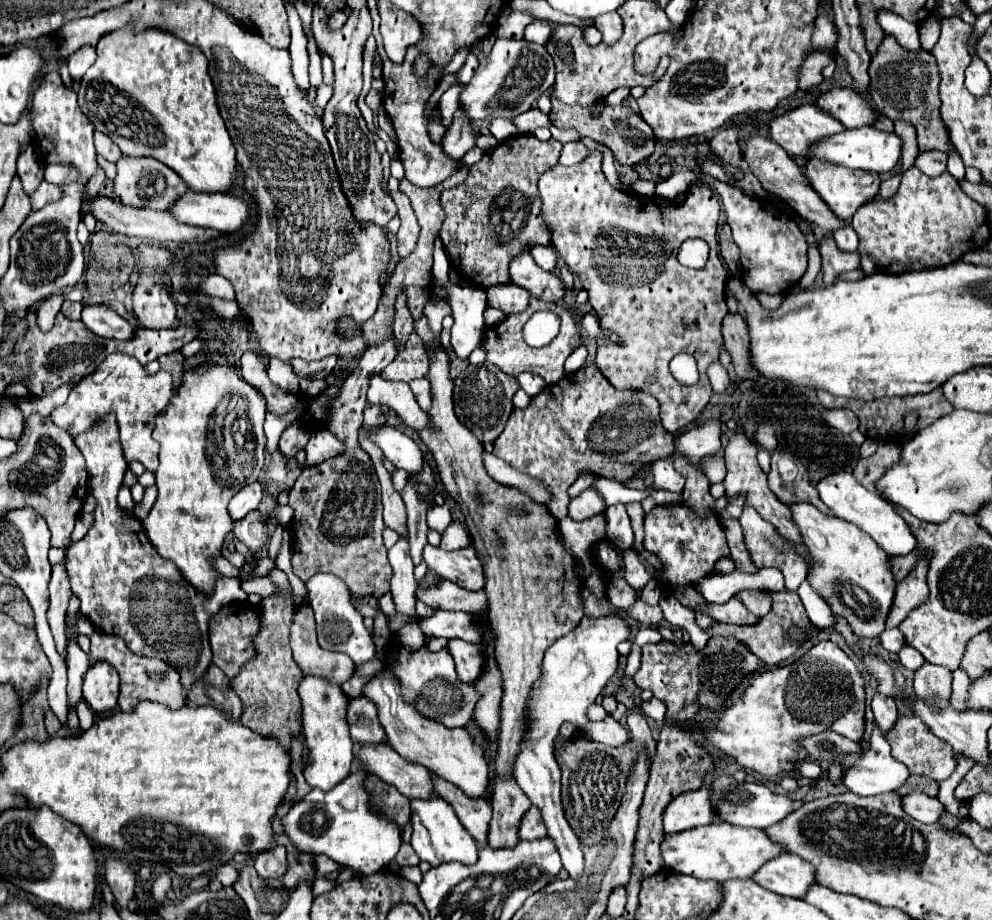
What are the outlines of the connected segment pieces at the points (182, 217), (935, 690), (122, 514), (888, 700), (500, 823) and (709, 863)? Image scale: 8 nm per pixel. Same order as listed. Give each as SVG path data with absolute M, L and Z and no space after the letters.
M187 191L167 209L179 223L233 233L247 221L247 203L229 193Z
M925 663L915 671L915 695L919 695L929 707L947 707L951 695L951 671L947 667Z
M111 415L103 419L99 427L75 437L75 445L87 461L91 495L97 499L91 529L81 541L71 543L65 555L65 571L73 593L81 601L81 613L89 617L95 629L123 637L133 653L141 657L157 657L175 667L181 675L183 697L189 699L187 695L193 683L205 675L213 659L209 645L211 617L227 603L245 601L247 593L241 589L239 579L223 577L211 599L199 595L179 575L171 561L159 557L147 539L141 521L121 509L117 491L127 463L123 459L117 423Z
M875 695L871 707L873 707L873 715L875 715L881 731L887 731L887 727L893 727L895 717L899 715L899 711L897 711L897 701L895 701L893 697Z
M509 777L495 783L491 807L493 807L493 819L489 823L487 845L491 845L493 849L515 847L519 843L519 837L517 837L519 819L531 807L531 801Z
M719 821L707 827L693 827L687 831L665 835L661 843L661 857L667 869L673 869L683 875L691 875L697 879L749 879L763 861L783 853L783 849L767 839L761 829L753 827L735 827L731 823Z

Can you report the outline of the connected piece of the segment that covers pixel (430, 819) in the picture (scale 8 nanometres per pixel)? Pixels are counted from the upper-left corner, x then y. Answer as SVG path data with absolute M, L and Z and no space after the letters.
M433 793L429 799L409 799L411 803L411 825L413 825L413 849L421 861L429 865L443 865L451 861L459 861L463 865L473 865L477 861L477 845L475 839L467 833L467 829L457 819L451 805Z

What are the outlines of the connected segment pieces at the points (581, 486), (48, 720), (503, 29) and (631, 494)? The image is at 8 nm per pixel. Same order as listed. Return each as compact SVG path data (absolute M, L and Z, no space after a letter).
M579 473L579 479L569 487L569 495L571 495L571 497L577 497L577 495L579 495L581 491L585 491L595 479L597 479L595 473L593 473L593 475L591 475L591 473Z
M47 711L47 713L45 713L45 727L47 727L47 733L49 733L49 735L57 735L57 733L63 729L59 717L57 717L53 711Z
M509 13L509 15L501 15L495 27L495 35L498 38L508 38L520 40L522 39L522 31L525 30L527 23L531 23L531 15L527 13Z
M599 477L595 483L595 489L601 491L601 495L605 497L607 505L615 505L615 503L631 503L631 501L643 501L647 497L647 493L637 491L637 489L627 489L617 481L611 481L607 477Z

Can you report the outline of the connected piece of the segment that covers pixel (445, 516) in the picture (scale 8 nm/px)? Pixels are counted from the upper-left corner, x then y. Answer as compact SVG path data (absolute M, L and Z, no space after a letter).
M435 505L435 507L429 509L429 513L427 513L427 525L429 525L429 529L435 529L437 533L443 533L449 523L451 523L451 515L449 515L447 505L443 505L443 507Z

